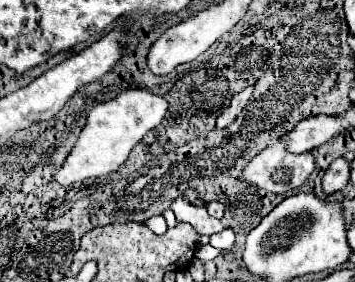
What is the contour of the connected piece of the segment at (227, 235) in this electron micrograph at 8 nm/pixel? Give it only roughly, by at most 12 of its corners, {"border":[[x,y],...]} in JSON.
{"border":[[233,229],[211,235],[213,247],[225,251],[233,247]]}

